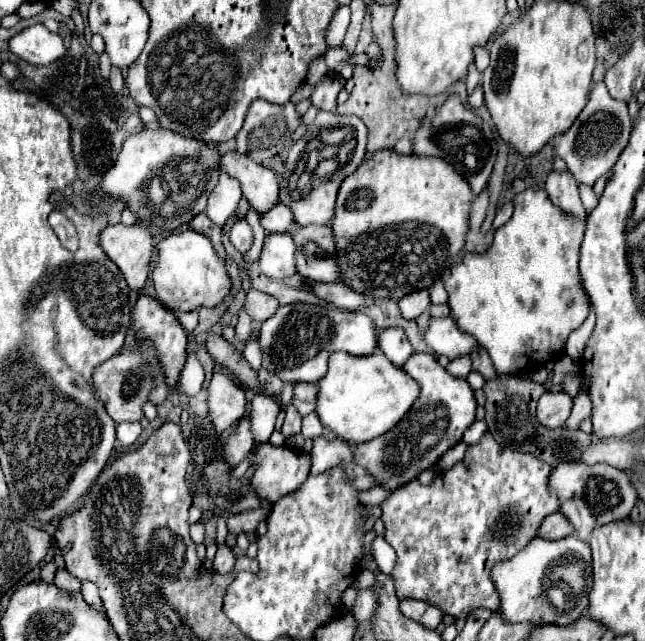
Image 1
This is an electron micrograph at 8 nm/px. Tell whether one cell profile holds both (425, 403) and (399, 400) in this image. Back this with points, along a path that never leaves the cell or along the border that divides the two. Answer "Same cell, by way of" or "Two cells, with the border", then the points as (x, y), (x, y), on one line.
Two cells, with the border (395, 428), (396, 424), (400, 423), (400, 420), (403, 419), (406, 412), (408, 412), (416, 398), (420, 395), (418, 383), (406, 374)

